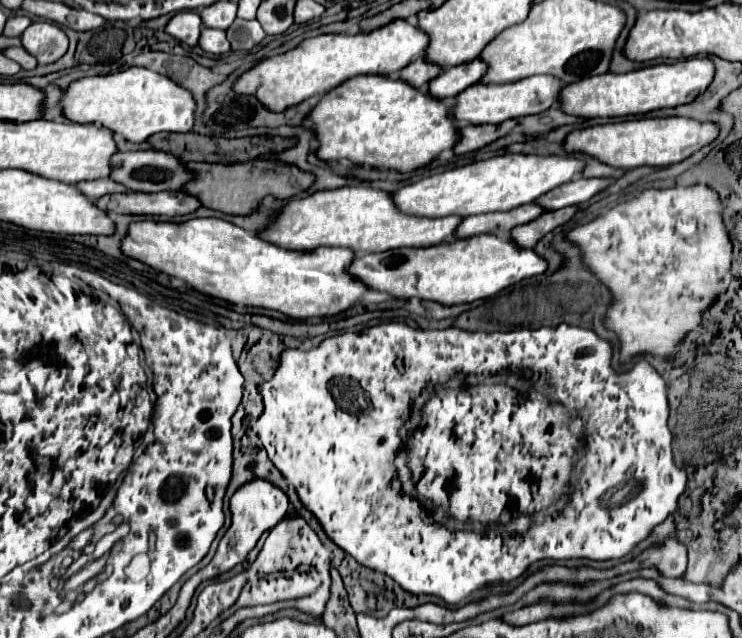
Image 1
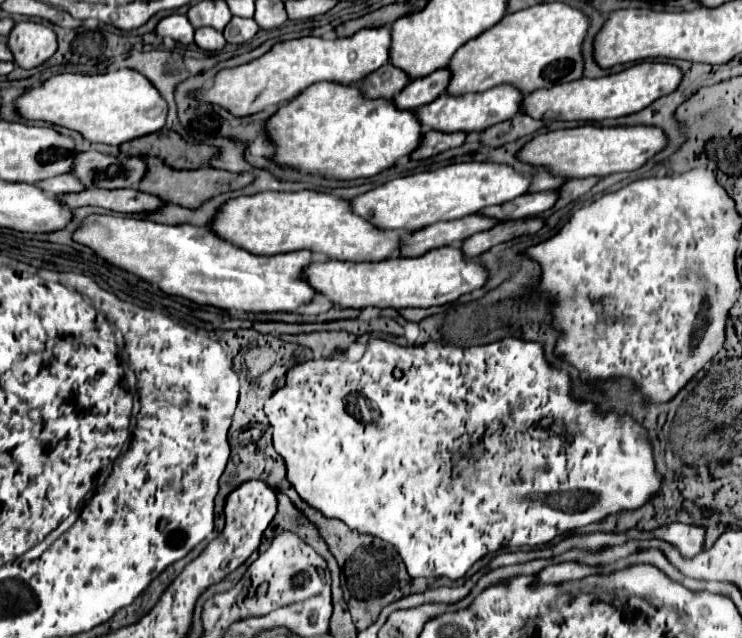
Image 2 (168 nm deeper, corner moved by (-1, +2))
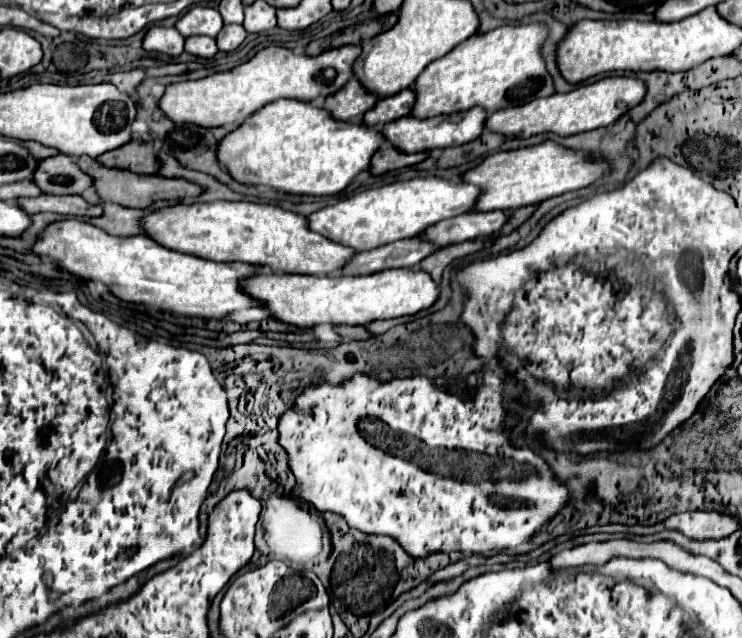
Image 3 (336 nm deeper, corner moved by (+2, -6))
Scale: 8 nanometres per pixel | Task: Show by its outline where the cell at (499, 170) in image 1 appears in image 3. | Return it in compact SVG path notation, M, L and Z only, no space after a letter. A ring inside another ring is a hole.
M412 178L364 190L362 194L344 198L332 206L324 206L306 218L312 232L326 236L328 240L338 240L338 244L346 244L356 252L364 252L402 238L418 236L440 220L470 212L478 194L480 190L476 186L462 180L448 182L442 178Z

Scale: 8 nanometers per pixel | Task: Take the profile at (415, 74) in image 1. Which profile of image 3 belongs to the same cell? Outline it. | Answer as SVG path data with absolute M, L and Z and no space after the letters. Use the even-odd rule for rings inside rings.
M350 78L344 88L334 92L334 96L326 96L322 108L326 108L336 120L350 122L362 118L362 114L368 112L376 102L378 100L366 92L356 78Z

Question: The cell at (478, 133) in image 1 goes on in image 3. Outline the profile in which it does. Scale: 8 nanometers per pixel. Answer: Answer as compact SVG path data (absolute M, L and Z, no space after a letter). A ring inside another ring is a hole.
M382 144L382 150L378 154L374 154L374 160L370 160L370 174L378 176L378 174L390 172L390 170L412 166L412 164L422 162L426 156L428 156L426 152L404 154L404 152L398 152L392 144L388 144L388 146Z

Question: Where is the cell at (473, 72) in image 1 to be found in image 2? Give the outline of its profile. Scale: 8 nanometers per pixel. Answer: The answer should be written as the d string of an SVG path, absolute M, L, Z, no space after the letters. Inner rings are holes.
M447 68L435 70L433 74L417 78L411 84L407 84L395 98L395 104L401 110L417 110L425 104L431 104L437 96L441 96L447 90L449 80L451 80L451 70Z

